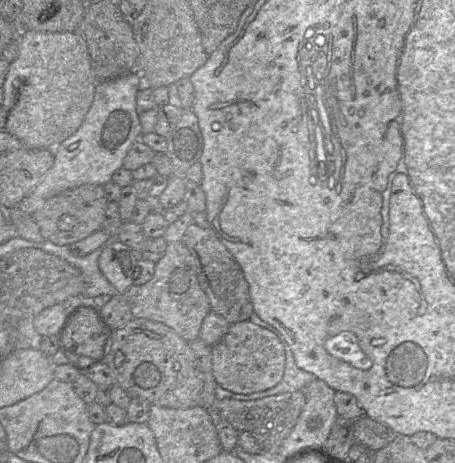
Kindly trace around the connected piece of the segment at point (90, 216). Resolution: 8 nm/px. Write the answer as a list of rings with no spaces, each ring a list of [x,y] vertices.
[[[83,184],[50,197],[32,217],[45,240],[69,246],[102,228],[107,205],[103,185]]]

